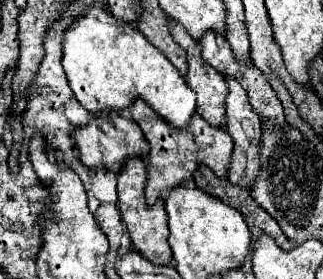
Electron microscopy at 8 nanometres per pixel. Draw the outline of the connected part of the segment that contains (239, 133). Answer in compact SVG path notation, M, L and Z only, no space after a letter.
M225 77L227 81L227 89L229 95L225 99L225 109L227 109L227 123L225 129L227 133L233 137L233 157L231 157L231 165L229 165L229 181L233 185L243 185L245 189L251 189L251 183L255 179L255 175L259 173L259 135L261 135L261 121L259 115L251 109L249 101L247 101L247 93L243 93L243 87L239 85L239 81L233 81L233 77Z

